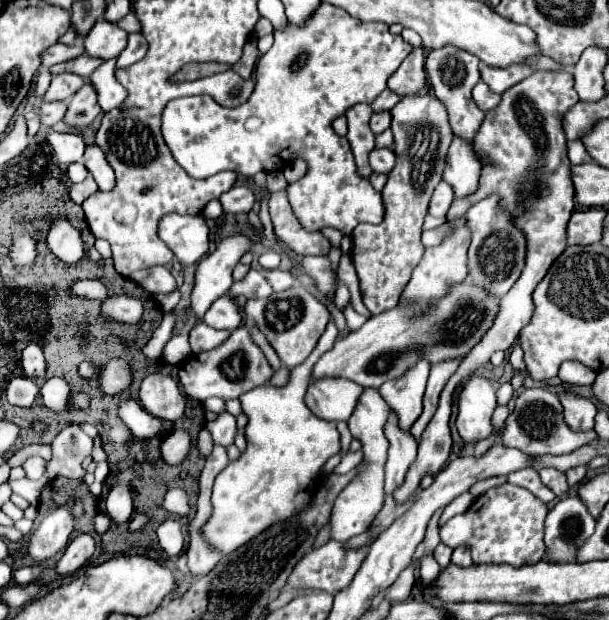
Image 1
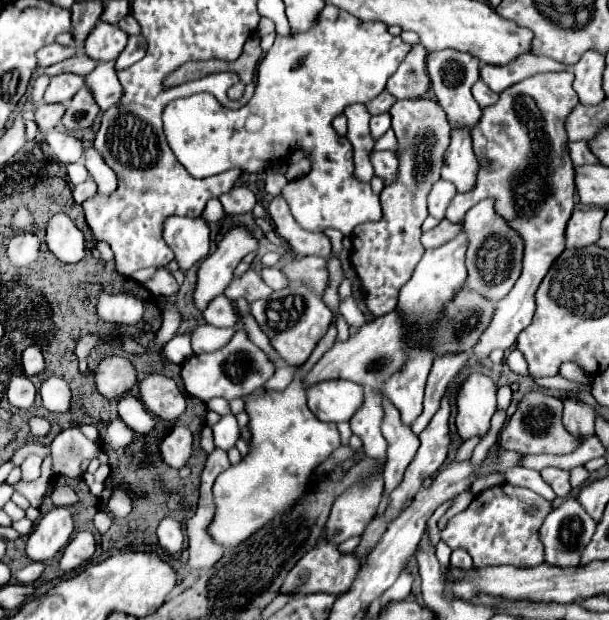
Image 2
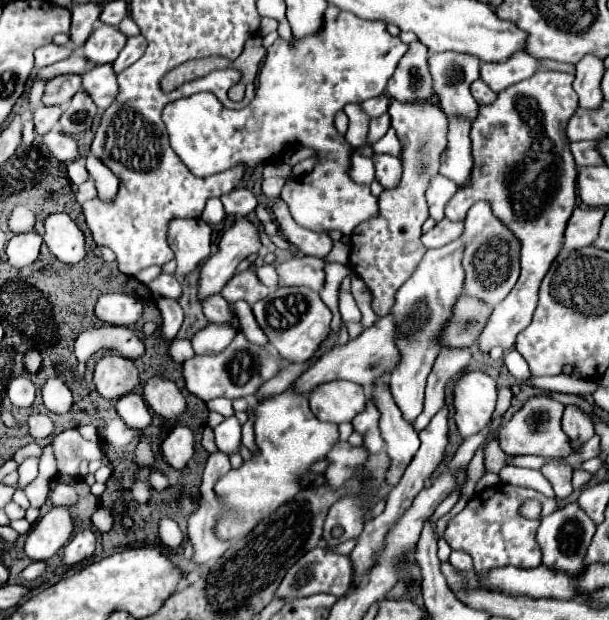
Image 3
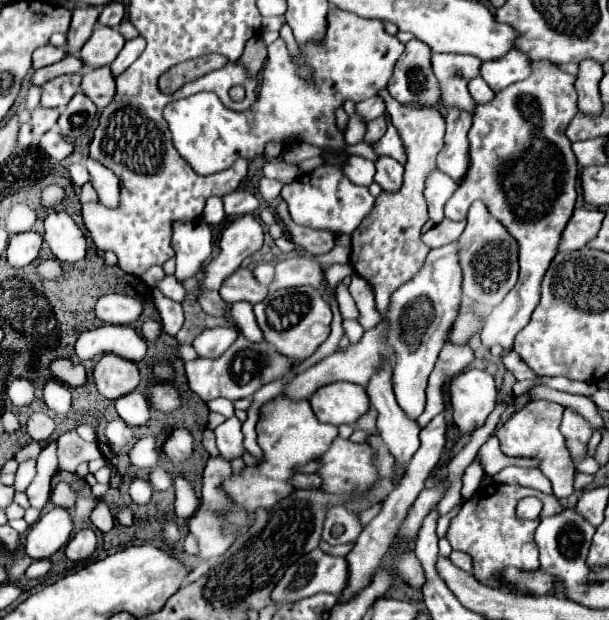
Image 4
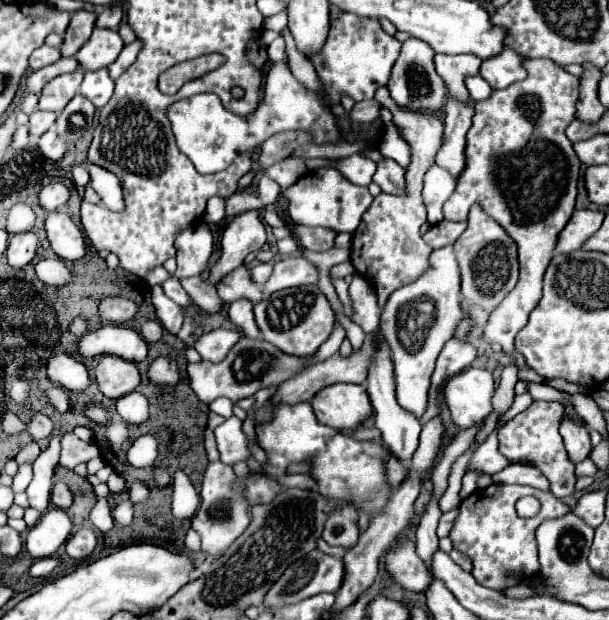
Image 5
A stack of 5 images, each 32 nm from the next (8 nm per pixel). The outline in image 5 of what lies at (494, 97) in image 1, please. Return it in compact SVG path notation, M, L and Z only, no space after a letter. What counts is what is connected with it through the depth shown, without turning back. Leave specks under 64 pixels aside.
M472 76L472 80L466 82L466 88L468 88L474 102L482 102L482 100L488 100L492 96L492 88L480 76Z

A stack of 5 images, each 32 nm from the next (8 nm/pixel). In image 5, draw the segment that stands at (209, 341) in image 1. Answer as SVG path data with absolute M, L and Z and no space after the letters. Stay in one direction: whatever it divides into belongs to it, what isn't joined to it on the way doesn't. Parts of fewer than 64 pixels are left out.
M216 328L210 332L204 332L194 348L196 352L204 358L204 360L220 360L226 356L228 348L232 348L232 344L236 344L236 340L240 338L238 332L234 330L226 330L226 328Z

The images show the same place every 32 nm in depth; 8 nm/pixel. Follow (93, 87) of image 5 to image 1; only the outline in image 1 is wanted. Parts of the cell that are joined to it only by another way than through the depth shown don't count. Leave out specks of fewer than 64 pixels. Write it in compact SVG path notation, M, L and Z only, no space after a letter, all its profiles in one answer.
M117 58L106 60L100 68L96 68L96 72L90 76L90 82L94 84L96 92L98 92L98 104L104 112L110 112L114 108L120 108L120 104L124 104L124 100L128 98L128 90L124 86L118 84L118 80L114 78L114 68L116 68Z

